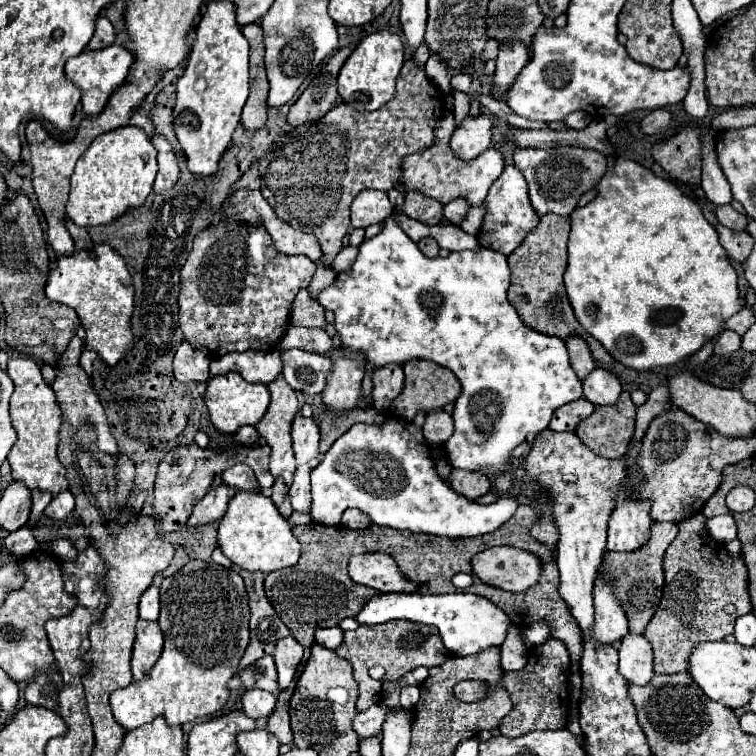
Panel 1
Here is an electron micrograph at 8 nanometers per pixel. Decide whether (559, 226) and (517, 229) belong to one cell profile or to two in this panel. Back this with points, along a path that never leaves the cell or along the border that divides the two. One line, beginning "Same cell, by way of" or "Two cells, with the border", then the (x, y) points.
Two cells, with the border (508, 256), (515, 249), (517, 249), (517, 247), (520, 247), (522, 245), (522, 242), (525, 240), (525, 237), (539, 224), (540, 218)

